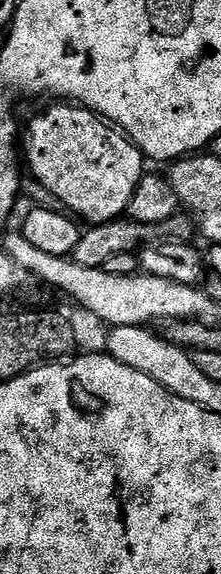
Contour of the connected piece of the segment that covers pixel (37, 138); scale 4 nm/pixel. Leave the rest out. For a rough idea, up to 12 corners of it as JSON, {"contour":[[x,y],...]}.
{"contour":[[54,102],[24,132],[29,175],[90,226],[119,219],[143,154]]}

